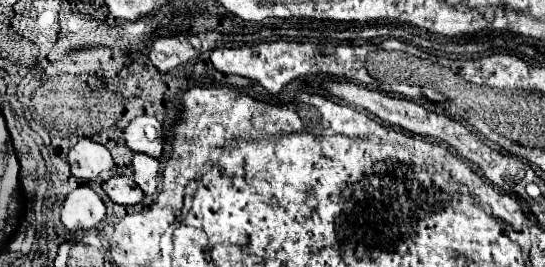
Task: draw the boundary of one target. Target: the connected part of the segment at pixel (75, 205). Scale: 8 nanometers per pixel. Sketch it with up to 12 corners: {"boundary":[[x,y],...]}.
{"boundary":[[88,185],[70,191],[60,207],[68,231],[92,229],[104,203]]}

